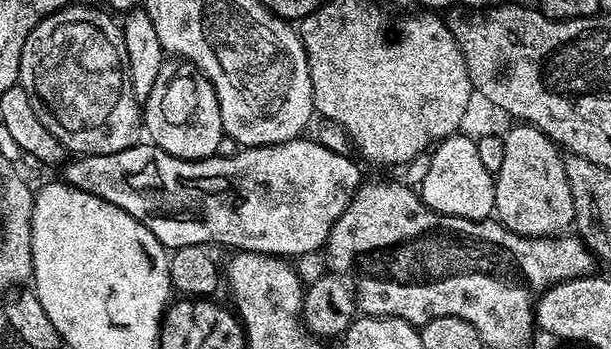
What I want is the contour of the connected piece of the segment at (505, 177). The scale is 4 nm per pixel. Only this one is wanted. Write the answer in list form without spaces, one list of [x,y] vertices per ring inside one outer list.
[[[519,122],[514,126],[516,128],[509,129],[503,136],[505,158],[501,161],[501,170],[494,173],[494,215],[510,232],[522,236],[558,236],[566,233],[574,225],[575,207],[573,190],[569,190],[569,178],[565,178],[564,153],[558,144],[554,144],[545,133],[532,128],[530,124]]]

